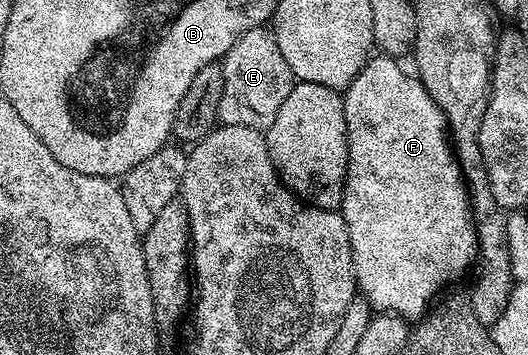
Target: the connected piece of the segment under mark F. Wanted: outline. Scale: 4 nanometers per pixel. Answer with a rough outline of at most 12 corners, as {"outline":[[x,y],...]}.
{"outline":[[397,58],[342,95],[340,213],[375,312],[478,257],[444,113]]}

